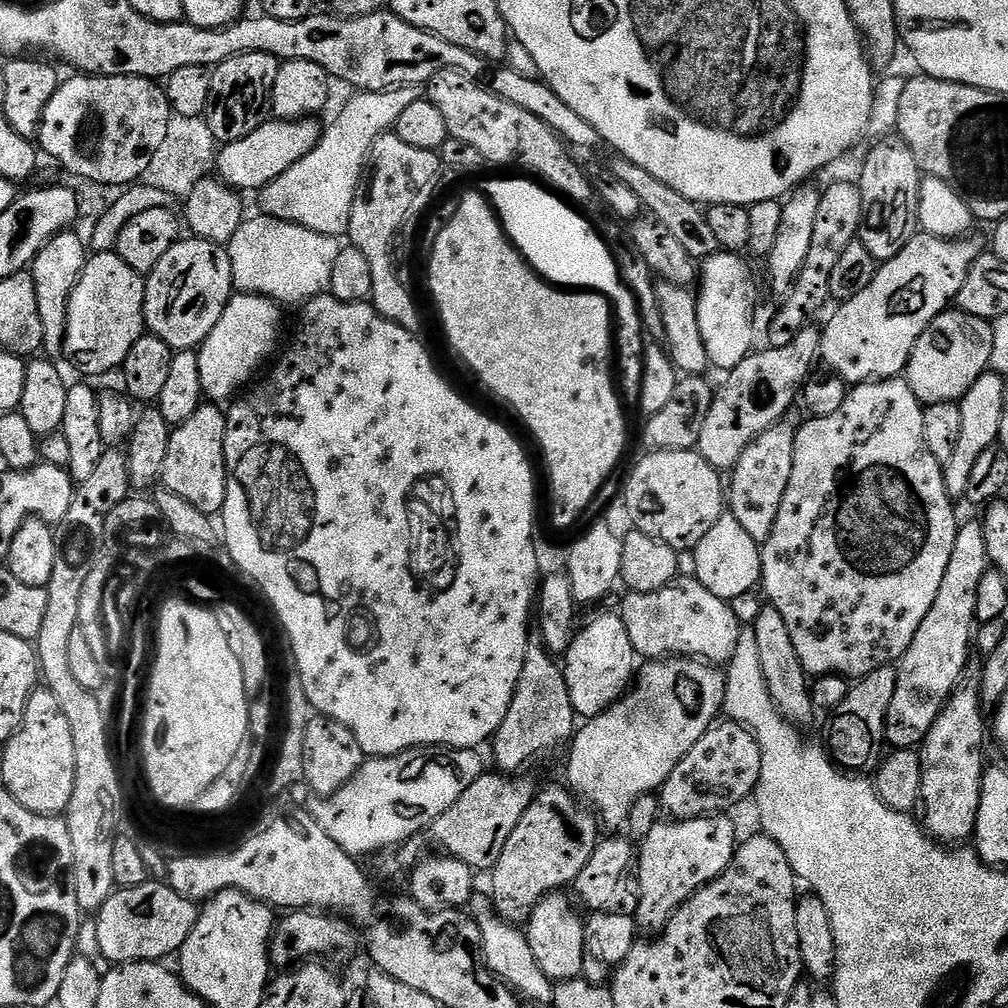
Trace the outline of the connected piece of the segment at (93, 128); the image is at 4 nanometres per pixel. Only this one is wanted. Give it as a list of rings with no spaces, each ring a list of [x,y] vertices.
[[[72,74],[72,77],[65,79],[54,90],[54,98],[46,102],[46,110],[42,114],[42,122],[38,133],[38,144],[52,160],[57,160],[66,171],[72,176],[77,176],[77,181],[88,181],[100,184],[125,184],[131,186],[141,179],[143,172],[150,165],[150,160],[154,152],[158,150],[162,142],[165,141],[167,127],[173,124],[172,107],[166,98],[163,87],[157,81],[147,80],[145,76],[89,76],[87,74]]]

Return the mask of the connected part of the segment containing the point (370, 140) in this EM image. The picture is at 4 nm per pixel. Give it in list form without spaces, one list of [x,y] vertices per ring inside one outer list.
[[[419,87],[391,88],[385,92],[361,92],[357,91],[344,104],[344,109],[336,116],[332,125],[323,129],[318,146],[306,158],[299,160],[286,174],[282,174],[270,185],[272,192],[272,208],[270,214],[288,223],[296,223],[306,230],[316,231],[326,236],[343,237],[348,231],[350,214],[354,206],[356,193],[360,191],[360,185],[366,176],[368,163],[368,151],[374,146],[374,142],[383,132],[391,132],[396,127],[398,118],[402,118],[403,112],[410,106],[410,102],[421,99],[422,92]]]

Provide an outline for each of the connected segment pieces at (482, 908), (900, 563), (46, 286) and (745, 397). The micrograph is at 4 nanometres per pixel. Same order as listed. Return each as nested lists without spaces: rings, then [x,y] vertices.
[[[473,895],[470,912],[476,921],[476,925],[480,927],[484,965],[488,967],[489,972],[501,984],[507,984],[520,997],[521,1001],[533,1000],[536,1004],[551,1005],[553,1003],[553,981],[548,980],[546,974],[542,974],[542,966],[538,966],[538,962],[534,962],[534,954],[530,950],[527,935],[521,929],[519,932],[516,929],[519,927],[515,923],[500,919],[487,895]]]
[[[907,379],[867,380],[865,384],[847,389],[842,406],[838,406],[834,414],[805,419],[805,424],[801,423],[796,429],[790,486],[786,486],[786,494],[782,494],[782,506],[778,506],[778,518],[774,518],[770,538],[763,541],[760,548],[760,578],[762,589],[768,595],[767,603],[778,610],[778,614],[790,628],[790,642],[794,642],[798,662],[802,662],[809,677],[859,678],[869,676],[879,668],[895,665],[904,657],[906,650],[910,650],[910,642],[914,642],[914,634],[918,634],[918,626],[922,626],[922,618],[926,618],[930,606],[934,606],[934,598],[938,598],[942,577],[950,563],[950,553],[954,551],[958,519],[956,520],[956,512],[952,509],[953,501],[944,485],[944,469],[930,454],[930,450],[926,450],[922,434],[924,410],[925,405],[921,404],[914,390],[910,390]]]
[[[67,230],[58,233],[52,240],[42,246],[40,253],[33,258],[30,271],[34,278],[34,290],[38,293],[38,314],[42,317],[42,349],[43,355],[48,358],[59,357],[64,350],[64,335],[66,334],[66,310],[70,302],[70,294],[82,274],[82,270],[88,265],[90,255],[89,245],[80,241],[79,231]]]
[[[819,327],[803,328],[798,334],[798,338],[794,338],[794,342],[788,343],[787,346],[768,348],[763,350],[764,352],[753,351],[735,369],[723,377],[725,378],[724,385],[715,389],[710,414],[706,414],[702,434],[696,443],[700,456],[711,468],[731,470],[738,462],[738,458],[742,458],[742,450],[746,450],[746,446],[750,446],[750,442],[754,442],[754,438],[758,438],[758,434],[770,430],[770,426],[781,423],[787,417],[784,415],[791,410],[795,400],[797,403],[798,397],[804,391],[804,385],[809,383],[811,376],[808,375],[811,374],[812,367],[820,360],[820,333]]]

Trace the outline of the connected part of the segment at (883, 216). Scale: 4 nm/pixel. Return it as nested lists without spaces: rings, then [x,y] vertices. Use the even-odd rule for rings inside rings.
[[[899,138],[884,140],[868,152],[860,168],[860,193],[862,194],[862,222],[859,243],[870,250],[878,262],[894,258],[918,232],[918,198],[922,173],[910,146]]]

